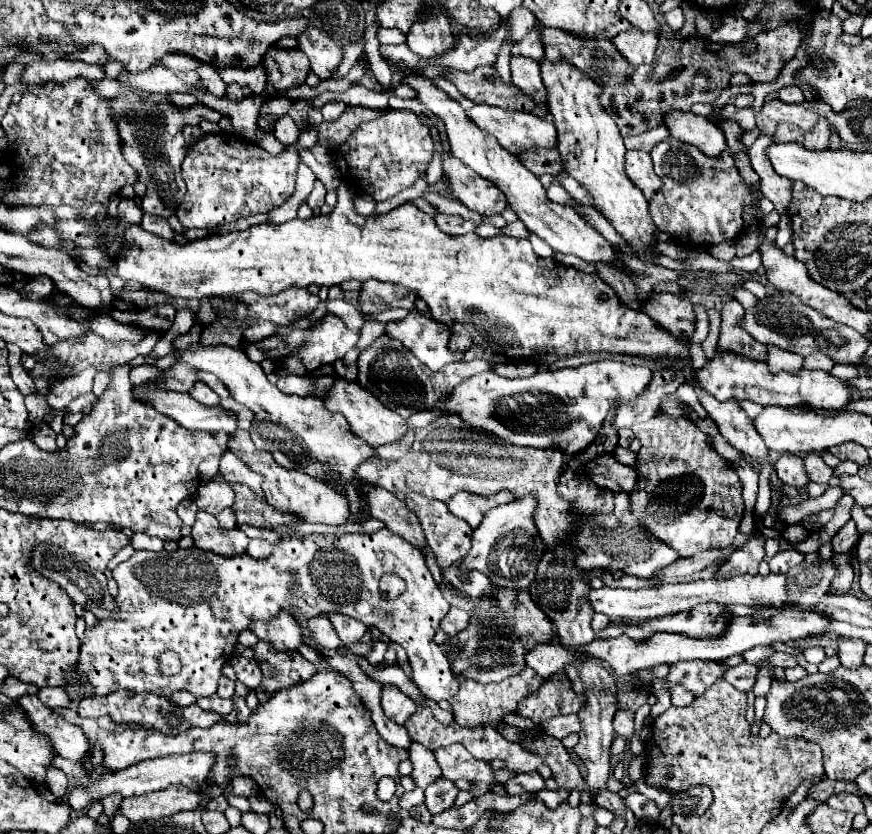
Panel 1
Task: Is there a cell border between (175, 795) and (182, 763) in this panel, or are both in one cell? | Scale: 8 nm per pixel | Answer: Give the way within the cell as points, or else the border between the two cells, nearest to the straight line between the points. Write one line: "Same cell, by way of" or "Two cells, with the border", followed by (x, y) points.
Two cells, with the border (124, 797), (144, 796), (150, 794), (151, 792), (166, 790), (169, 786), (175, 784), (182, 784), (183, 786), (188, 786), (193, 790), (199, 791)

